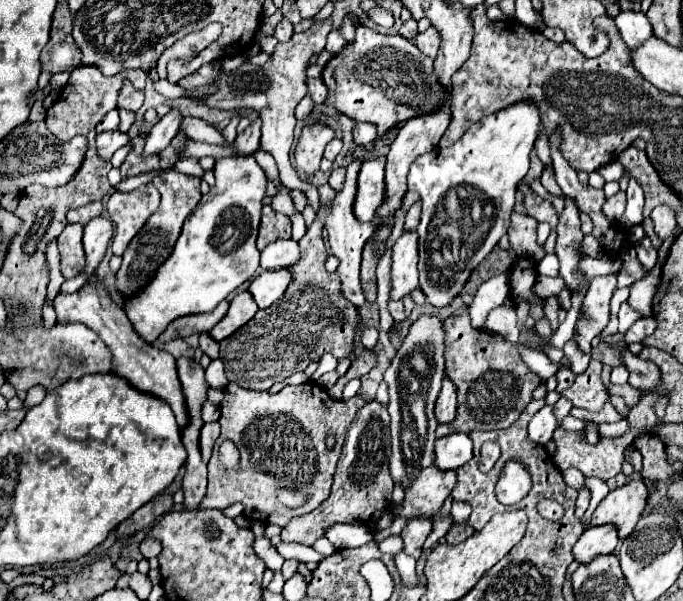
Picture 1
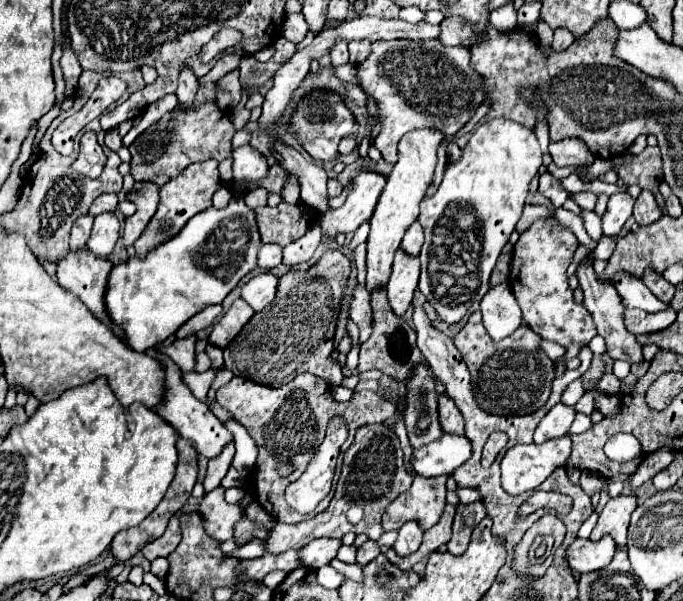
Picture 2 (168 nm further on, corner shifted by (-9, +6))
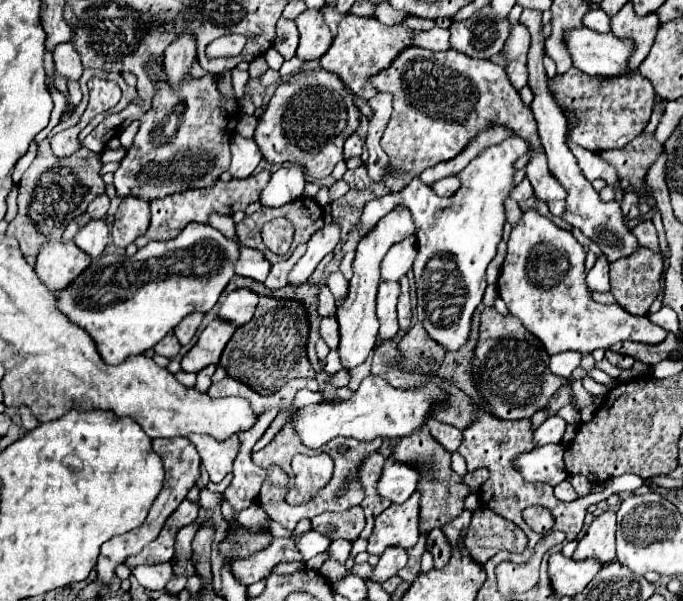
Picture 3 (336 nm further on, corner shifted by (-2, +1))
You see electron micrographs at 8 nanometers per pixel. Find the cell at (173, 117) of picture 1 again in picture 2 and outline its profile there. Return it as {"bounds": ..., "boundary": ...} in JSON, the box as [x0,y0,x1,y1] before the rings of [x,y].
{"bounds":[175,65,199,105],"boundary":[[[183,65],[181,73],[179,73],[179,85],[177,85],[177,91],[175,91],[179,105],[193,105],[197,87],[199,87],[199,79],[195,77],[193,69],[189,65]]]}

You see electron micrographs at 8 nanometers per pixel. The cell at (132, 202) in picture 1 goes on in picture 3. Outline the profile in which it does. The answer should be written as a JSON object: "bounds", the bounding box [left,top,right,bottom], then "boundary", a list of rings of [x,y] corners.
{"bounds":[112,196,150,248],"boundary":[[[126,196],[116,212],[112,224],[112,242],[118,248],[126,248],[132,244],[140,234],[146,232],[150,222],[150,208],[148,202],[142,198]]]}

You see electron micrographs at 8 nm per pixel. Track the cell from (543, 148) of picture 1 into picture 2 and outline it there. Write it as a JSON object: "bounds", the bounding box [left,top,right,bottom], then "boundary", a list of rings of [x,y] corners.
{"bounds":[581,210,603,242],"boundary":[[[581,210],[581,218],[588,235],[598,242],[603,235],[601,218],[594,211]]]}

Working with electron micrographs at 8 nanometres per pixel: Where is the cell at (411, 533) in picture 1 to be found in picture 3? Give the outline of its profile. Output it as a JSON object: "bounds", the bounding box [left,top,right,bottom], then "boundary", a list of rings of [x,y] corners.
{"bounds":[370,546,408,582],"boundary":[[[390,546],[390,550],[386,550],[386,554],[382,554],[380,562],[376,564],[370,580],[384,582],[390,576],[398,574],[398,570],[406,566],[406,562],[408,562],[408,552],[402,550],[400,546]]]}

